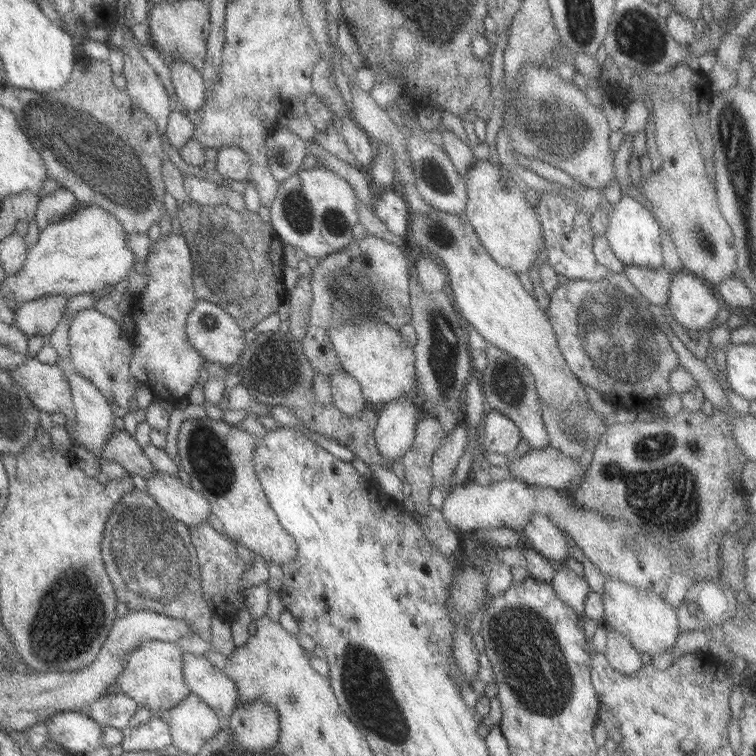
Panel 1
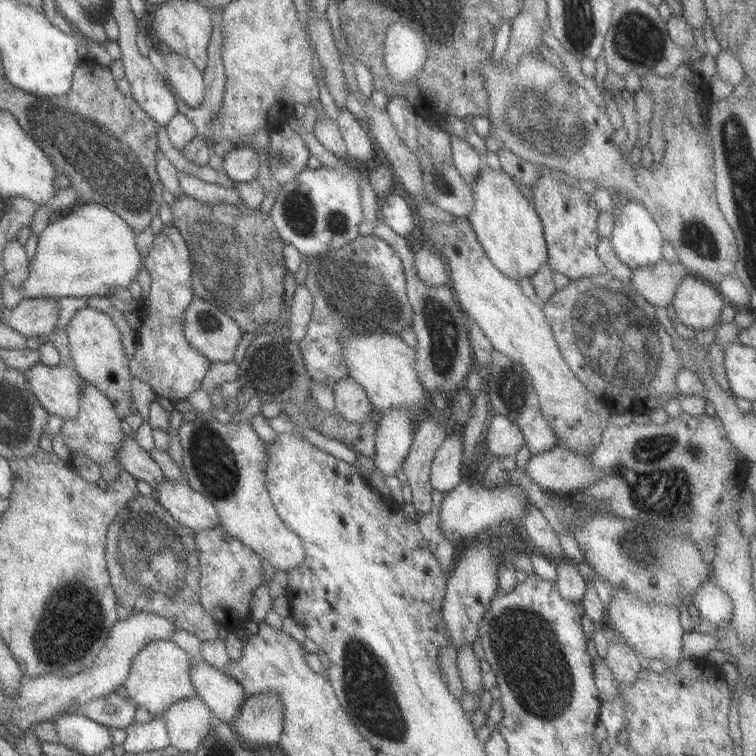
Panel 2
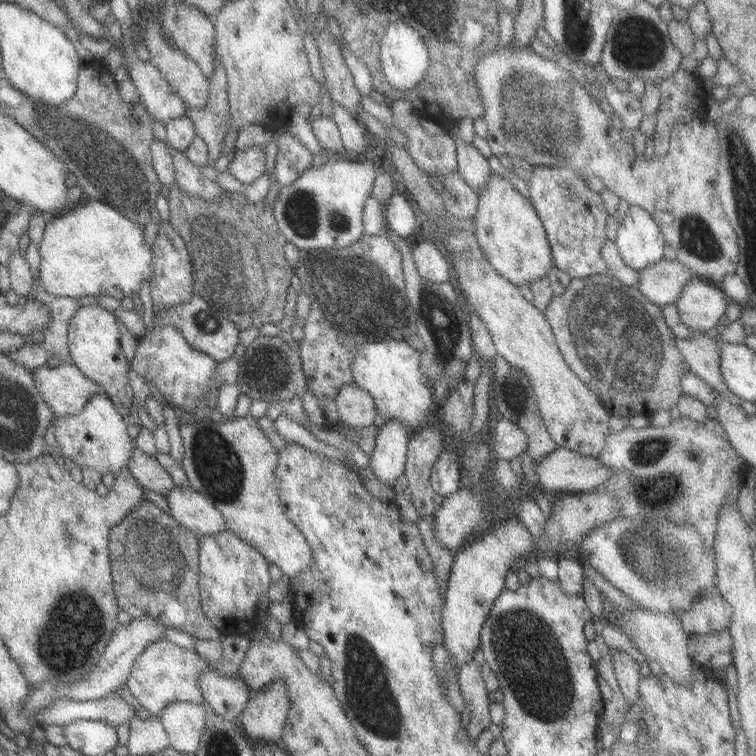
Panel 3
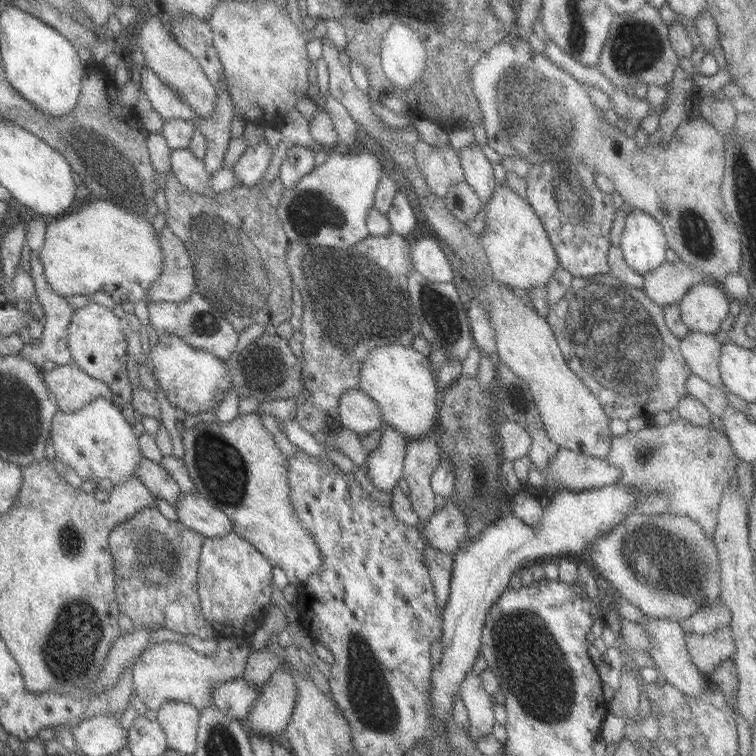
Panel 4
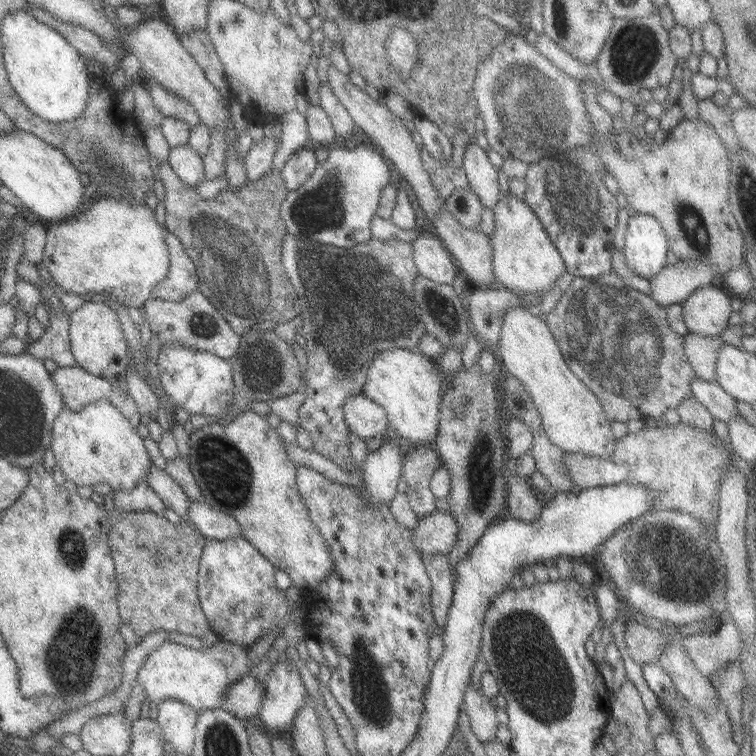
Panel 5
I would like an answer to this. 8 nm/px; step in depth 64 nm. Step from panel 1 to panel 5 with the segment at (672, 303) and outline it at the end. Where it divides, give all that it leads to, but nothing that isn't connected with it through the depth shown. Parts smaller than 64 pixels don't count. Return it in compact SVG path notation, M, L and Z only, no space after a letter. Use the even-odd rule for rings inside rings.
M705 286L695 290L681 304L687 332L705 338L717 338L727 328L727 320L733 314L729 302L731 298L721 286Z

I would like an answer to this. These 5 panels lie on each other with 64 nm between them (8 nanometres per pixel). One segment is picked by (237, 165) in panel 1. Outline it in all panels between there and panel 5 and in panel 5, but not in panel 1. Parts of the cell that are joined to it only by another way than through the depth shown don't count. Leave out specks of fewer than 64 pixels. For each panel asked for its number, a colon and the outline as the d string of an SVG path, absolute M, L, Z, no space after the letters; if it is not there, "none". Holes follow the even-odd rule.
2: M231 148L223 156L223 174L233 182L251 182L259 172L259 156L249 148Z
3: M263 148L237 150L227 170L241 184L253 184L257 178L265 174L263 172L265 170L265 150Z
4: M259 142L253 148L247 148L241 158L231 166L237 182L241 186L255 186L267 172L271 162L271 146L267 142Z
5: M261 138L257 144L249 148L249 152L243 158L243 168L247 174L247 180L253 182L267 174L273 164L273 156L277 150L277 140L275 138Z

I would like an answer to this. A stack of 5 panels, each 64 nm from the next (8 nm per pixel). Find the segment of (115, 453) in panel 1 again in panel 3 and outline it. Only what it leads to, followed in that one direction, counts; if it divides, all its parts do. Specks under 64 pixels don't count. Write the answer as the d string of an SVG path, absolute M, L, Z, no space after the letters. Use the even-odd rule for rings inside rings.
M139 448L133 450L133 456L127 464L127 470L135 478L135 482L149 492L167 496L175 488L173 480L161 470L159 462L153 456L143 454Z

